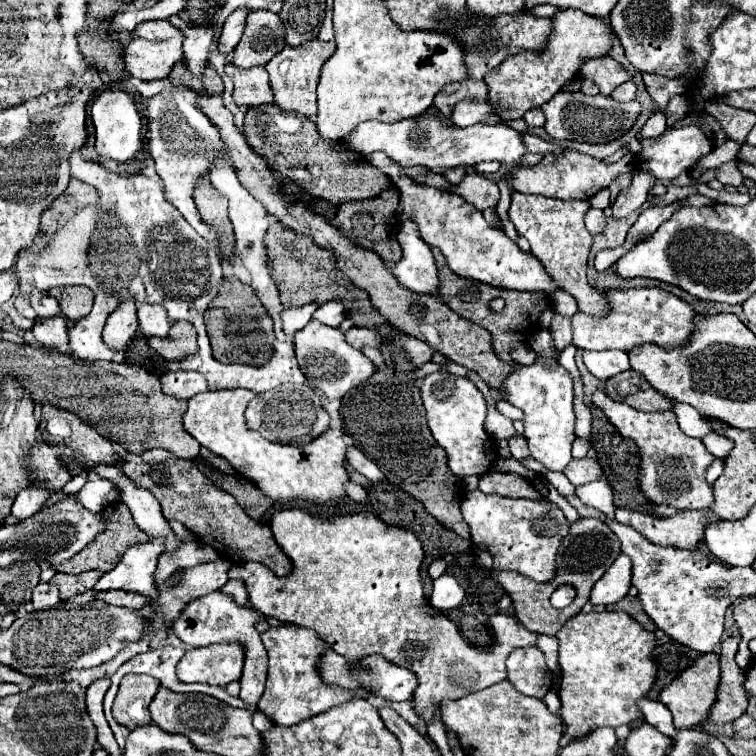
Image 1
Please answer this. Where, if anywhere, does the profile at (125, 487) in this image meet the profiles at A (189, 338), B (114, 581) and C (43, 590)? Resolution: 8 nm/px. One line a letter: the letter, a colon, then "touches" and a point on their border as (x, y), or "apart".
A: apart
B: touches (162, 536)
C: apart

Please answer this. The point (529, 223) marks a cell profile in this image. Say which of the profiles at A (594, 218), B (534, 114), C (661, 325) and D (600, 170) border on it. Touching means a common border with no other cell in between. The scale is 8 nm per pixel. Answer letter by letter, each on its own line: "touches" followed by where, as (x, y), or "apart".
A: touches (584, 222)
B: apart
C: touches (599, 317)
D: touches (550, 196)

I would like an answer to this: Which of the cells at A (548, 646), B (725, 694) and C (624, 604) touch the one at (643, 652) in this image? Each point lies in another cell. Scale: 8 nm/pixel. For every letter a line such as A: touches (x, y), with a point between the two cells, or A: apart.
A: touches (557, 655)
B: apart
C: touches (632, 617)

